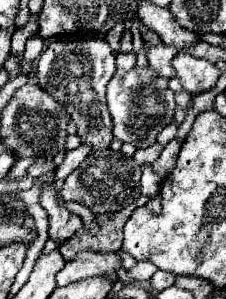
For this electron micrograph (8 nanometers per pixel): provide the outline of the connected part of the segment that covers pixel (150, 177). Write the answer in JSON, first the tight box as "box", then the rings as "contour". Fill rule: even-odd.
{"box":[141,164,161,196],"contour":[[[145,164],[143,176],[141,176],[141,194],[145,196],[157,196],[161,190],[161,178]]]}

